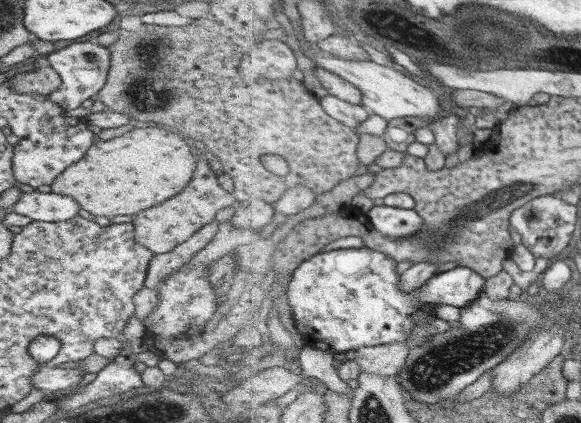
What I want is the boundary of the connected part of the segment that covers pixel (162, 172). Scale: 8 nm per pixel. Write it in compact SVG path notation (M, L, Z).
M158 124L136 126L135 129L112 138L112 140L96 140L94 146L91 146L82 160L78 160L65 168L51 184L52 193L63 194L76 198L82 210L94 214L94 216L132 216L138 214L140 210L146 210L150 206L156 206L178 192L190 182L192 174L196 170L196 156L190 152L190 146L180 138L180 134L174 134L176 130L166 132L160 128L171 128Z

